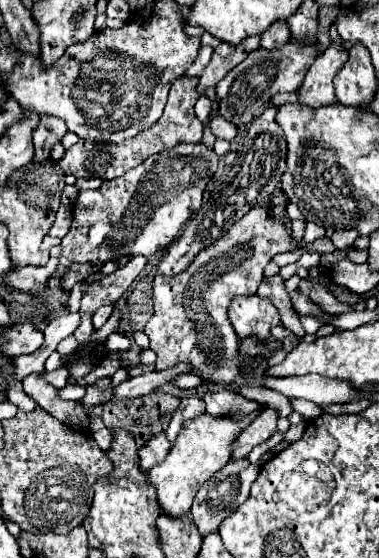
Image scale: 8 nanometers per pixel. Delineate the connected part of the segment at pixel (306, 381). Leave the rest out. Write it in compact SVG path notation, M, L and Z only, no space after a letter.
M316 374L304 378L264 378L264 384L272 390L282 392L288 398L304 398L318 406L334 402L352 402L360 396L346 382L332 382Z

